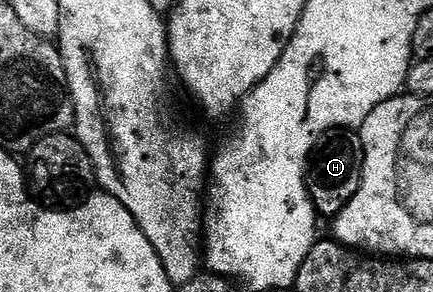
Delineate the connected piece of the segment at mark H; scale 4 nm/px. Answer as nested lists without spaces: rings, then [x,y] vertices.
[[[330,129],[316,137],[311,154],[307,156],[307,194],[315,205],[316,214],[333,219],[357,195],[363,178],[363,144],[358,132],[349,129]]]

